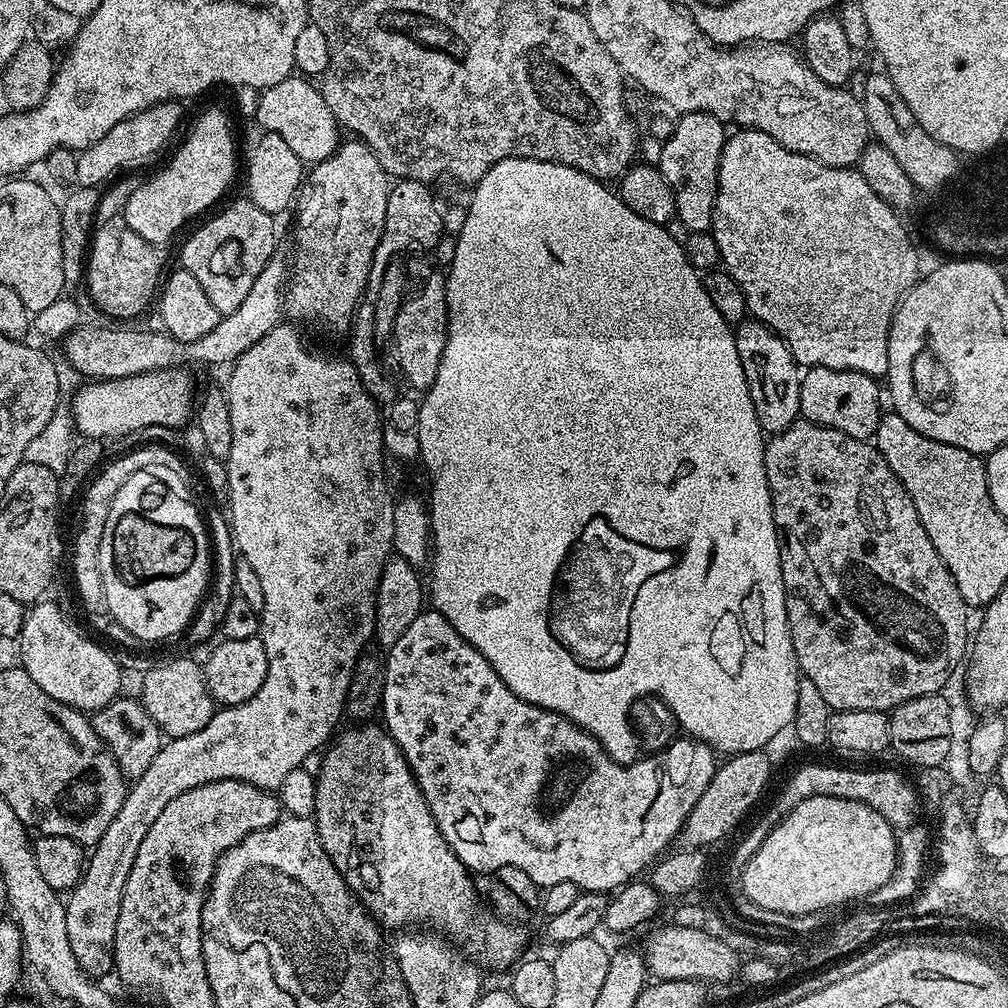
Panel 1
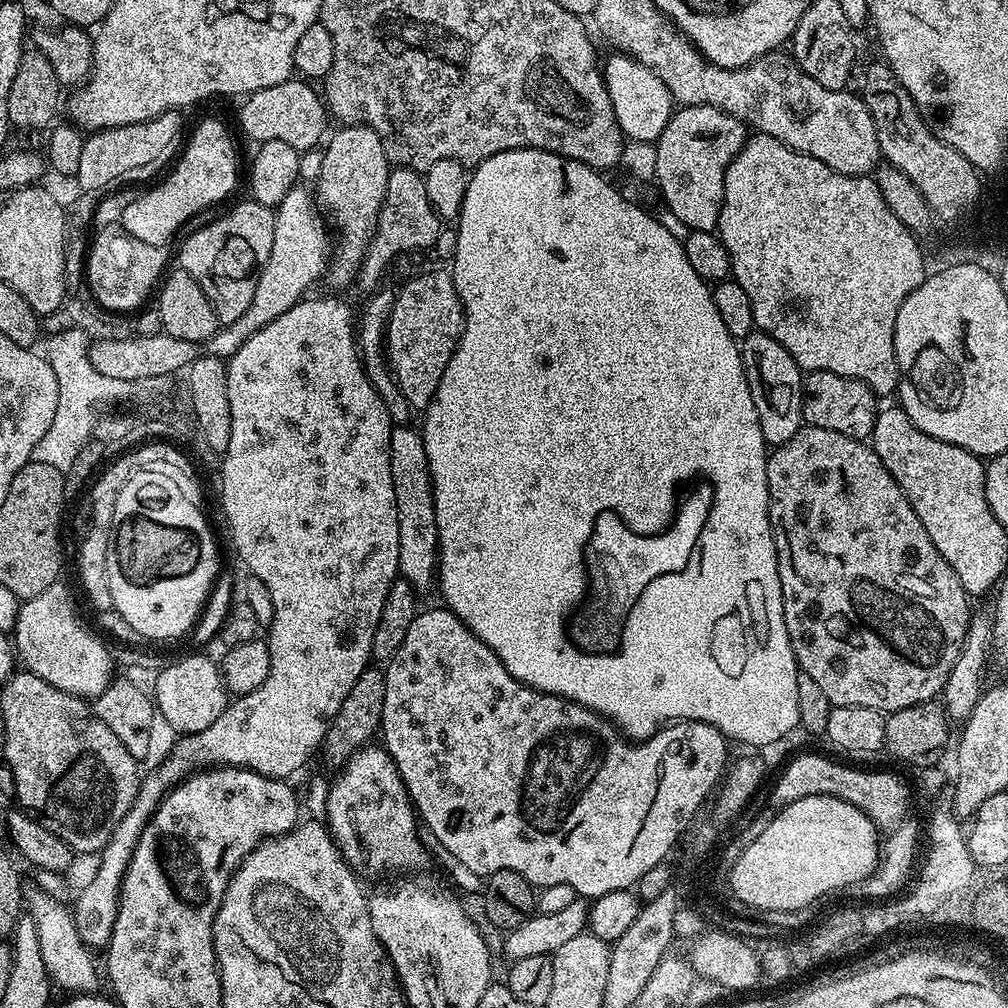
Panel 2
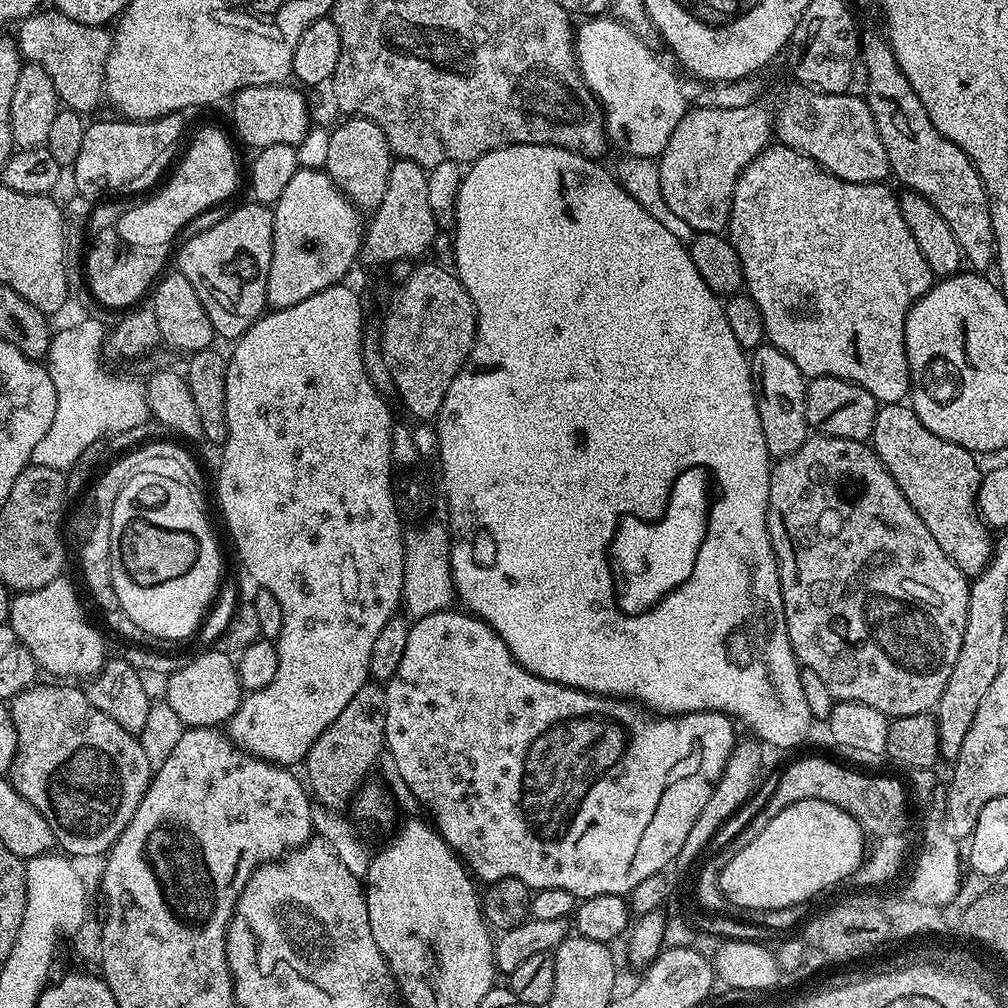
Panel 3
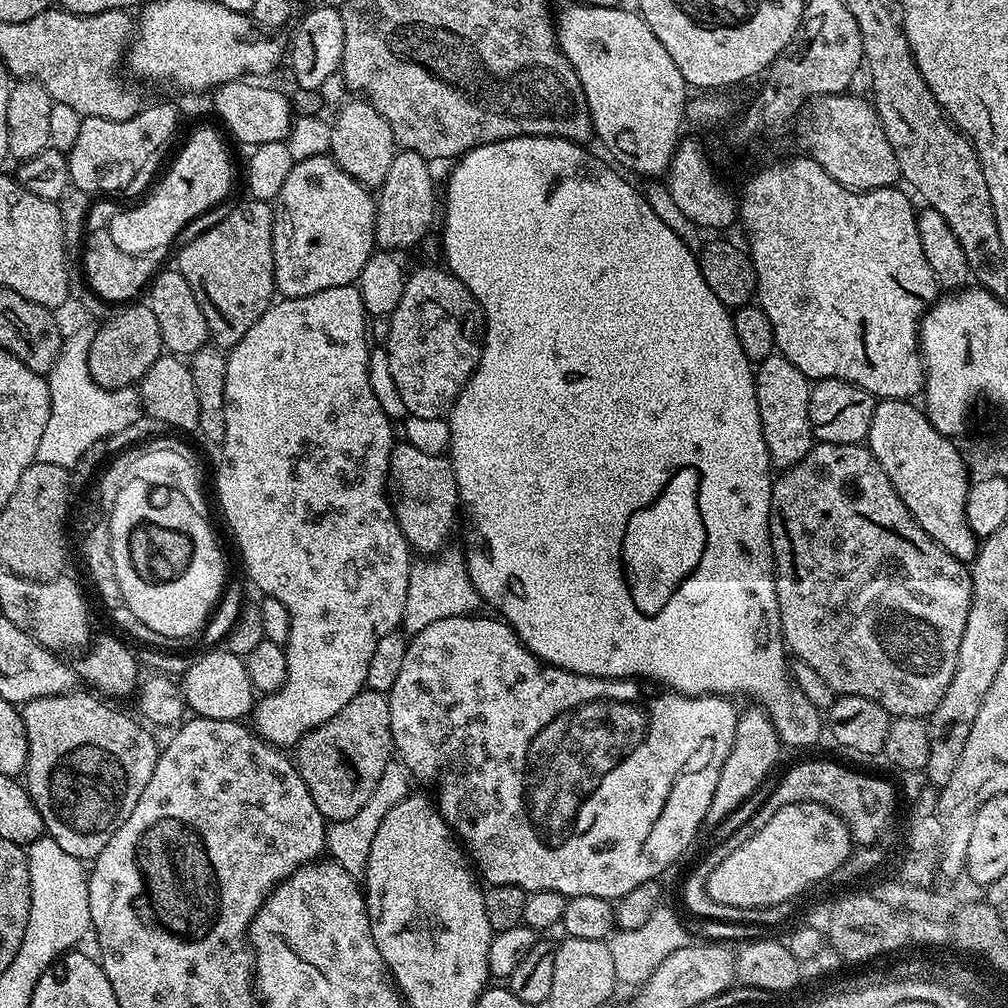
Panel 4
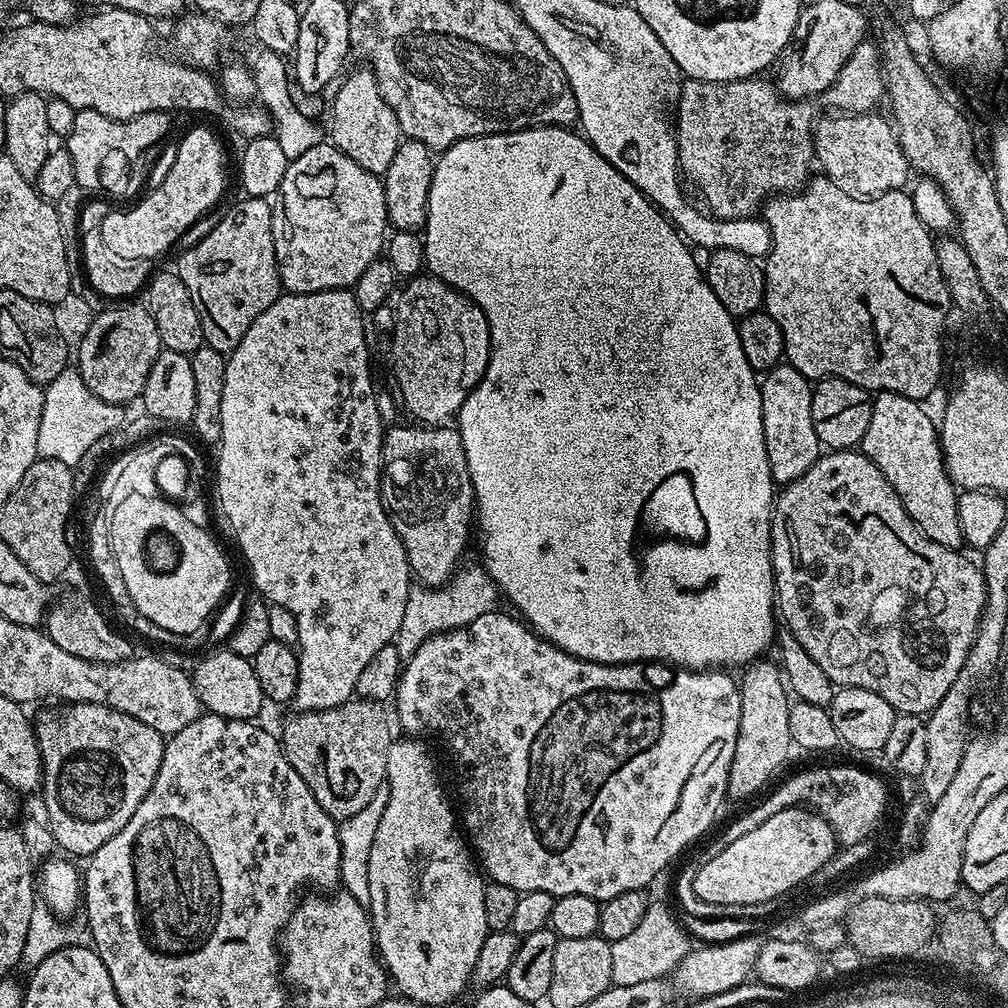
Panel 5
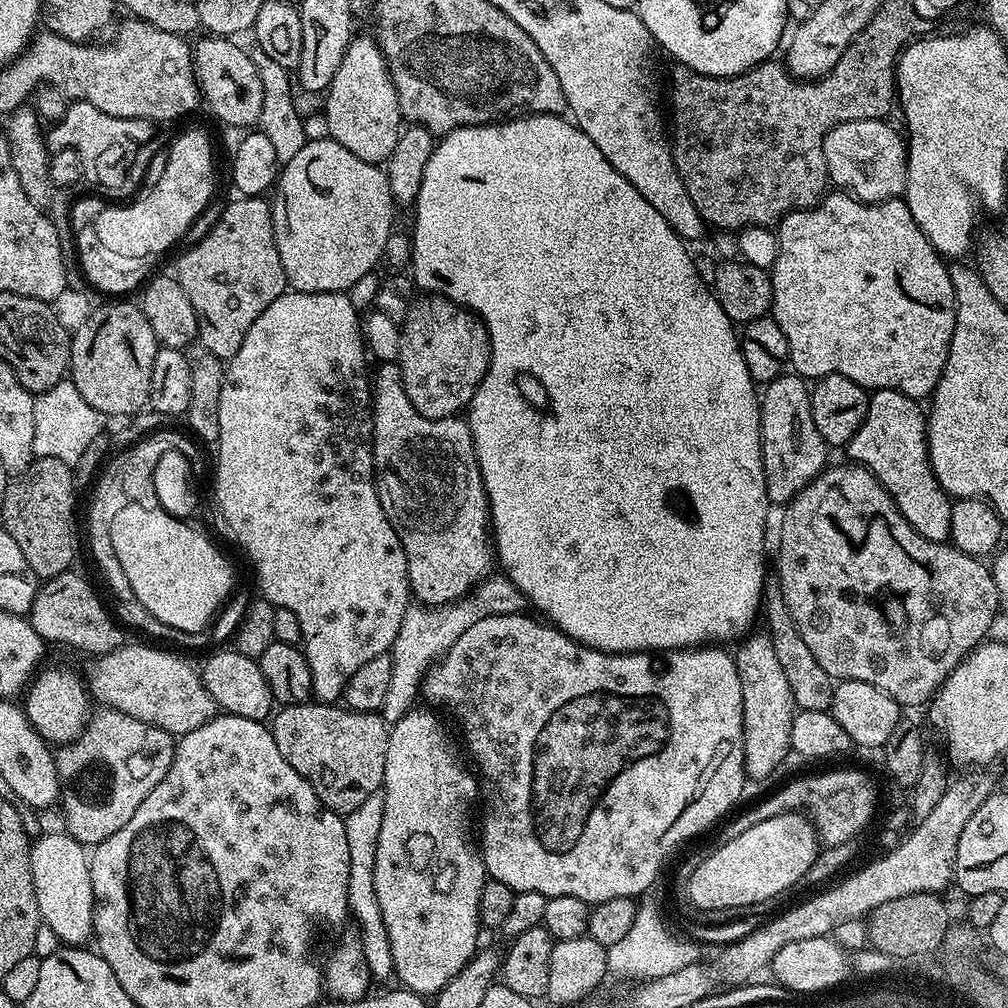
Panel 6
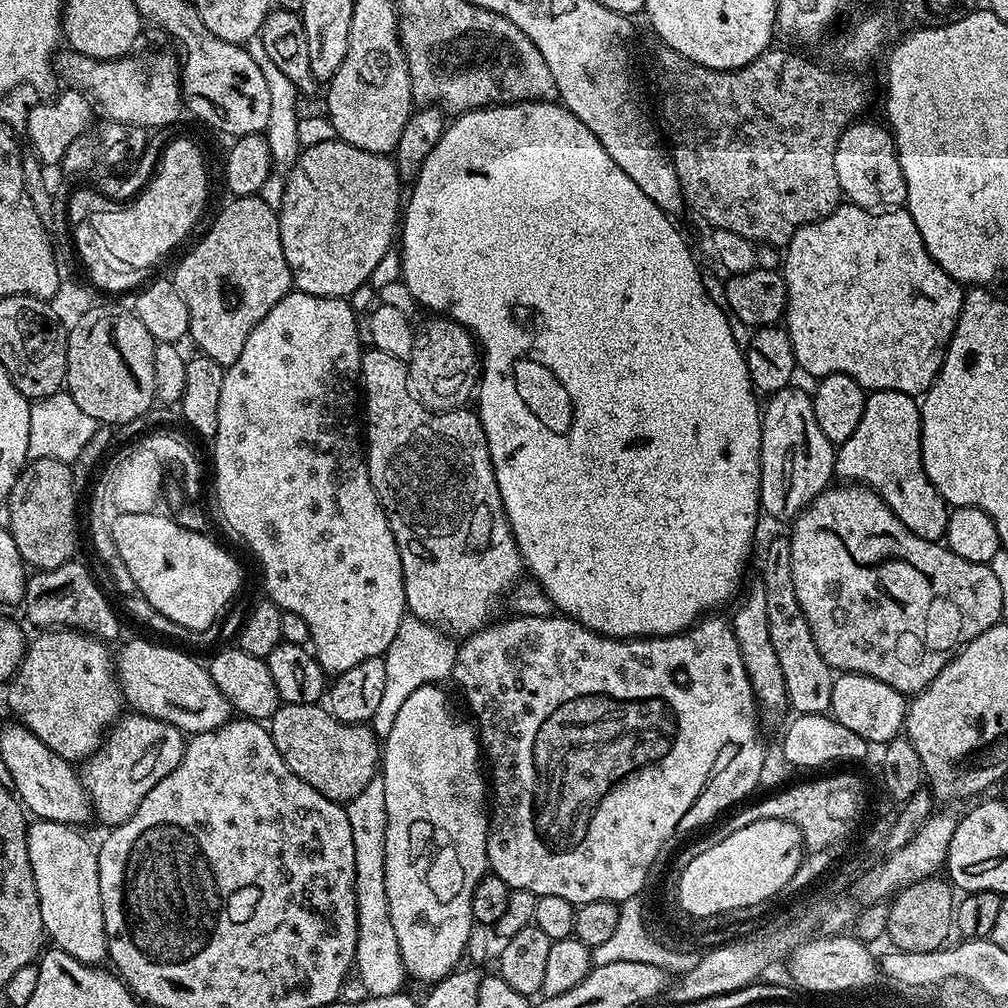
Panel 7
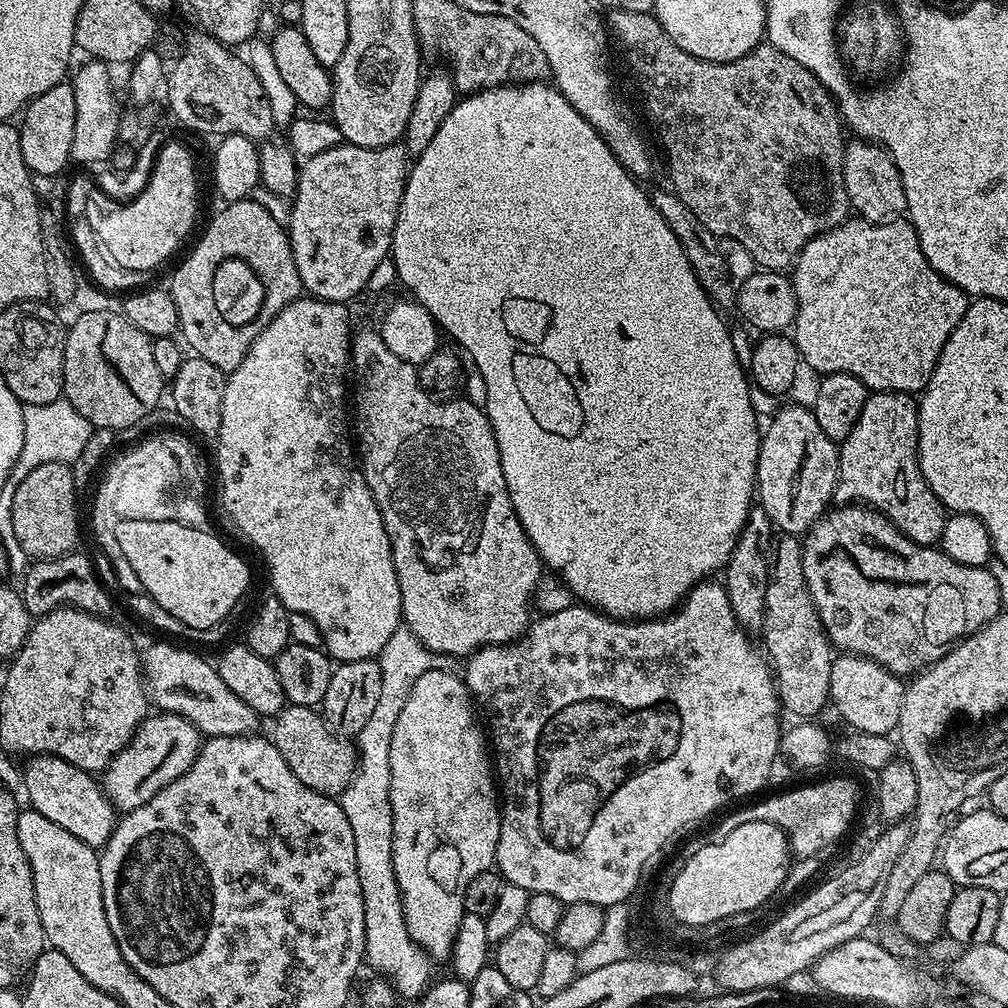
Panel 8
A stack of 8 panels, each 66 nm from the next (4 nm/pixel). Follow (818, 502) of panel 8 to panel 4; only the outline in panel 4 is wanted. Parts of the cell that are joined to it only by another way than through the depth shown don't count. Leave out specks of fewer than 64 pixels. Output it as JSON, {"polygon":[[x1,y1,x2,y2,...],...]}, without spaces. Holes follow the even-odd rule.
{"polygon":[[773,354,755,365,758,414,762,422,762,434,766,438,766,450,773,469,793,468,812,449,814,437,810,426,810,381,795,368,785,356]]}

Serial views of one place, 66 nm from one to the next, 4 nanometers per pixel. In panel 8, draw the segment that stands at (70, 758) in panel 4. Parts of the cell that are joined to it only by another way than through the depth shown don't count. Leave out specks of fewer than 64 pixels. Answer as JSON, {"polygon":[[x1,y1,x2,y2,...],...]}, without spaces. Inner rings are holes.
{"polygon":[[173,712,150,714,138,726,132,741,115,756,102,773,102,787,113,808,121,813,132,812,150,802,158,790,170,786,194,762,200,753,202,733,185,716]]}

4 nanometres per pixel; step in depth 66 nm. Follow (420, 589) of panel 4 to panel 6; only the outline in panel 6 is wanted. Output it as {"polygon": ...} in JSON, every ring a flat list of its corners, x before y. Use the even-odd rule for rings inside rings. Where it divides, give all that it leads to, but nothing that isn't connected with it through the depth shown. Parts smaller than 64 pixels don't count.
{"polygon":[[503,574,489,575,487,580,480,581,472,591,466,593,460,600,455,600,453,604,429,606,419,602,409,603,406,614,402,614,402,626,398,626,398,638,394,638,390,649,392,657,390,691,386,694,386,702,382,709,384,721,390,726,397,724,407,712,412,711,414,707,412,699,418,696,421,691,428,669,446,654,446,650,450,650,450,646,454,646,454,642,458,642,458,638,462,638,462,634,466,630,470,630,470,626,474,626,474,622,482,622,482,618,490,618,491,616,505,616,515,612,523,613,527,606,528,603,522,590,518,590,518,586,514,586,514,582,510,582]]}

